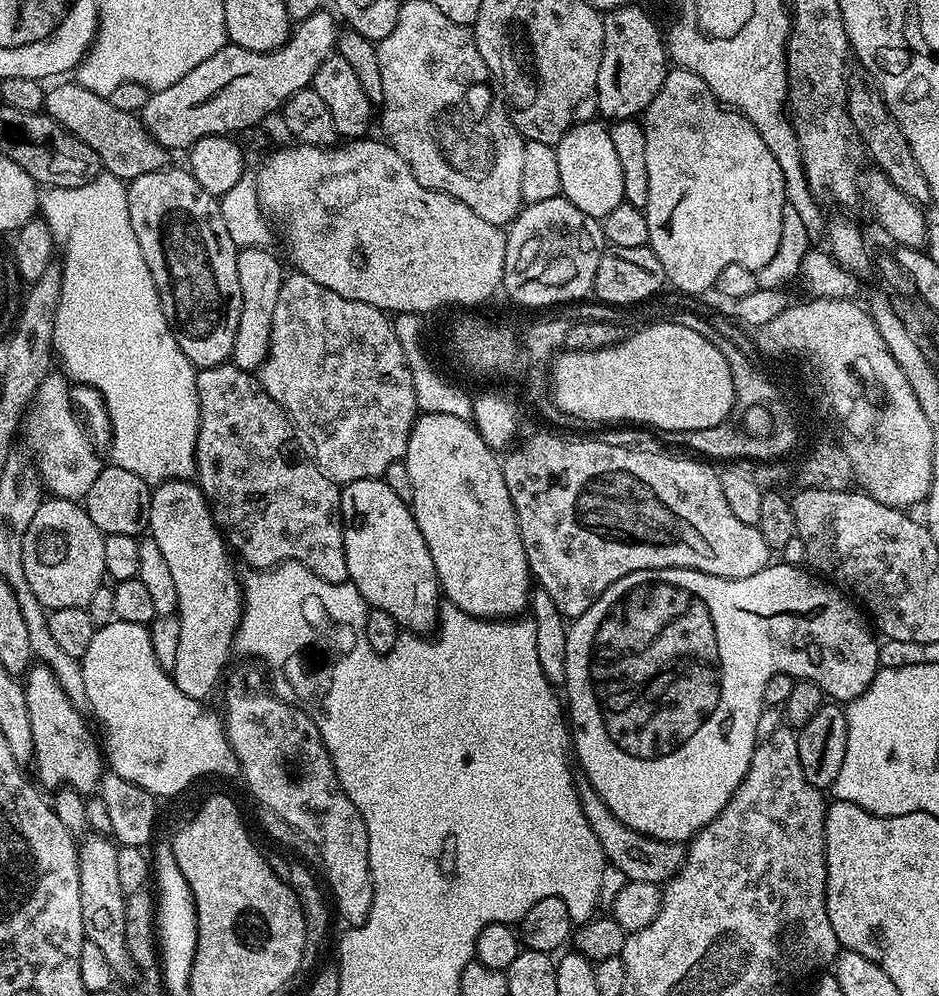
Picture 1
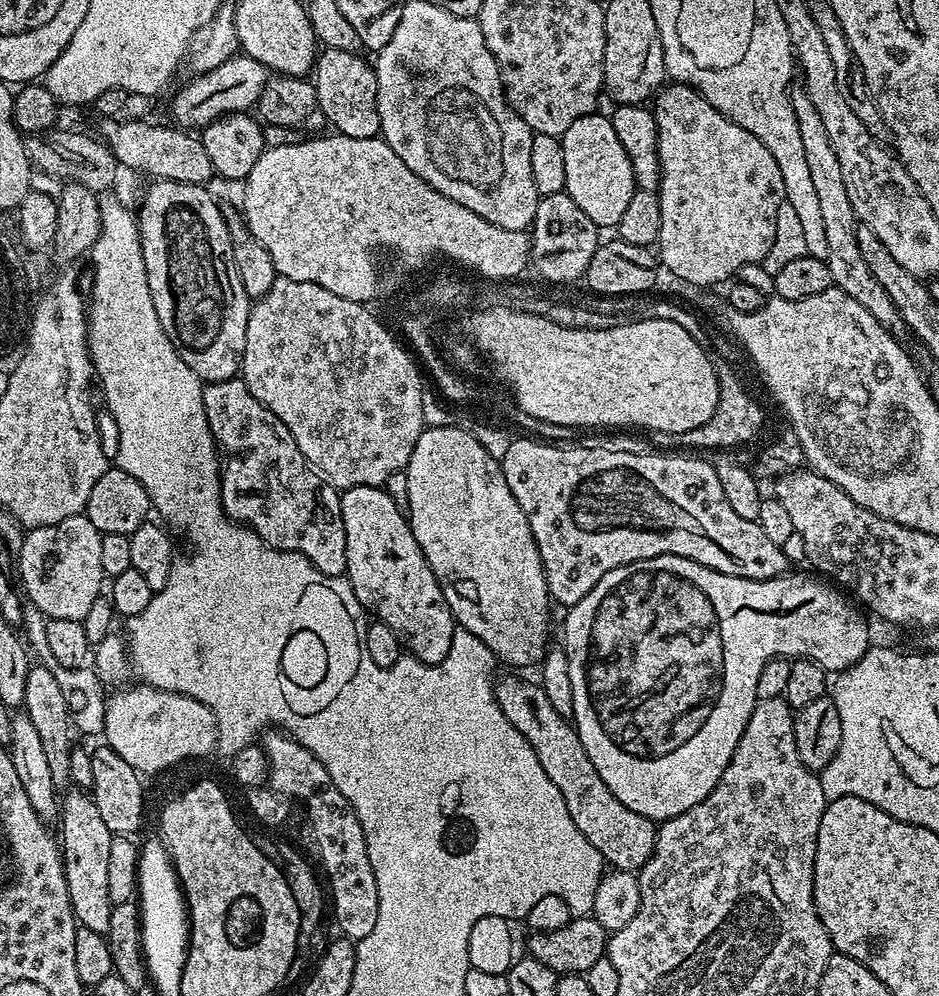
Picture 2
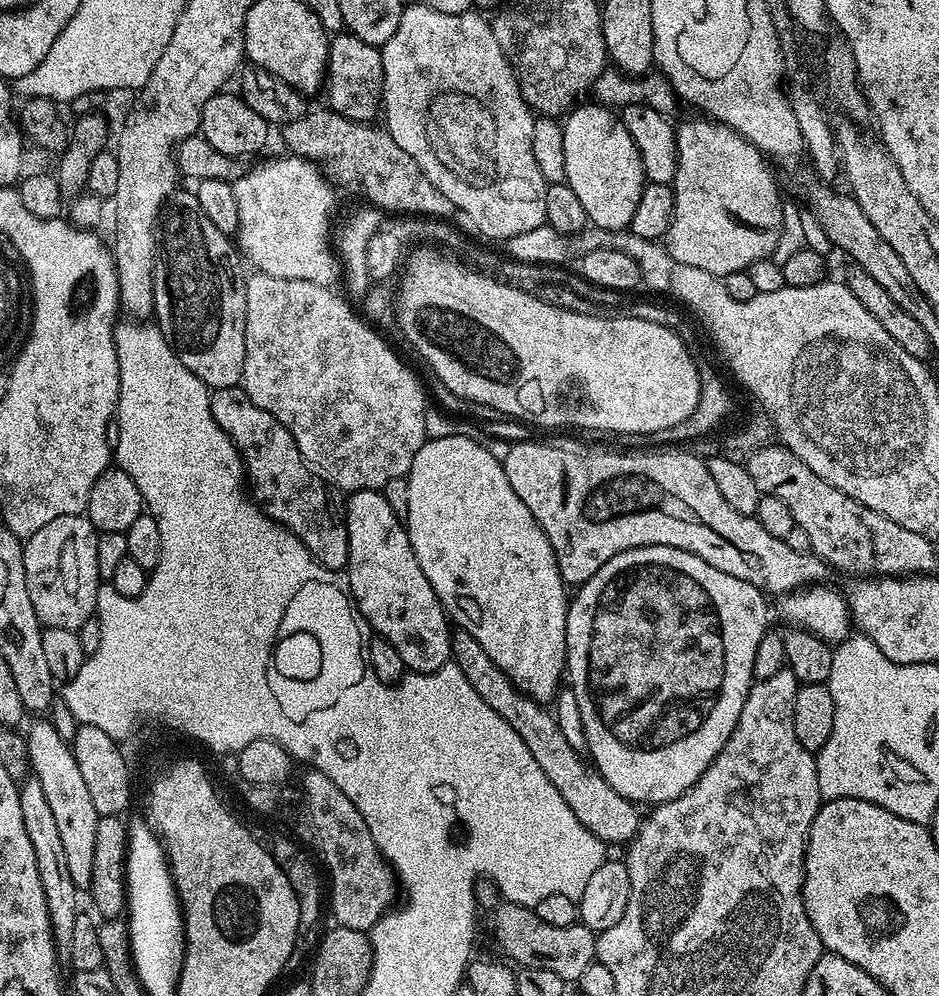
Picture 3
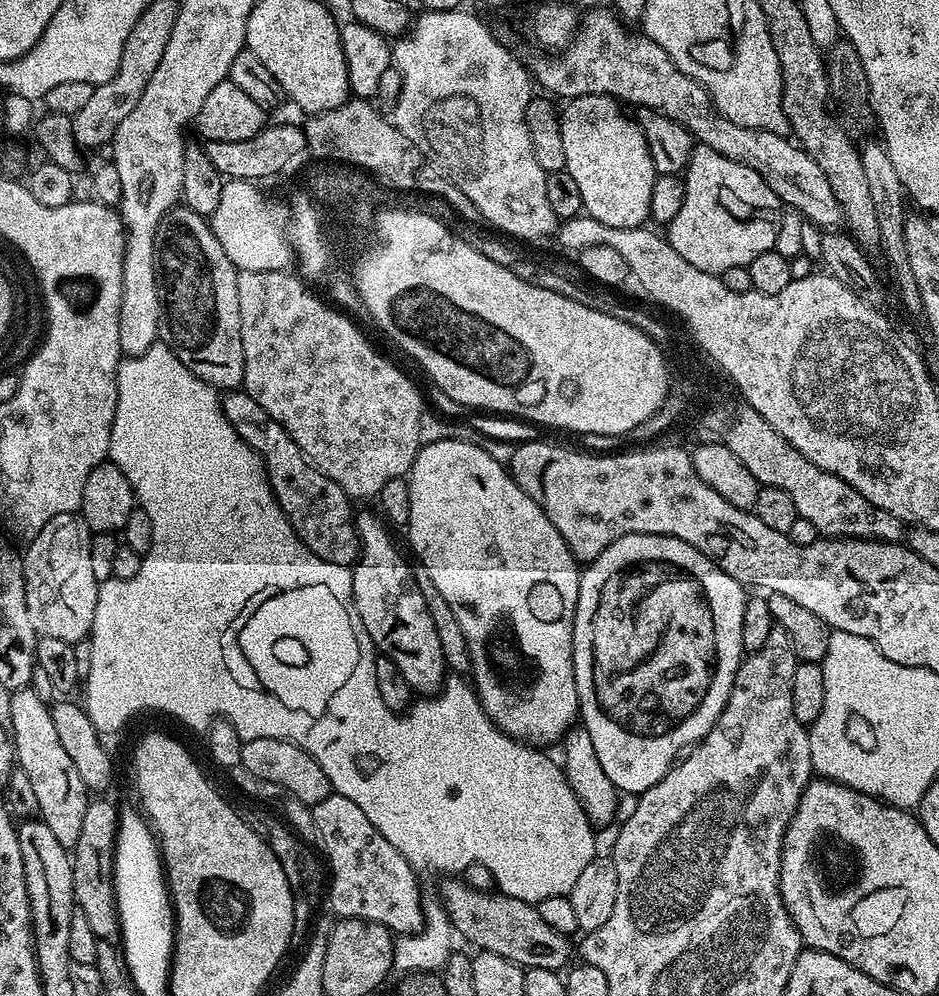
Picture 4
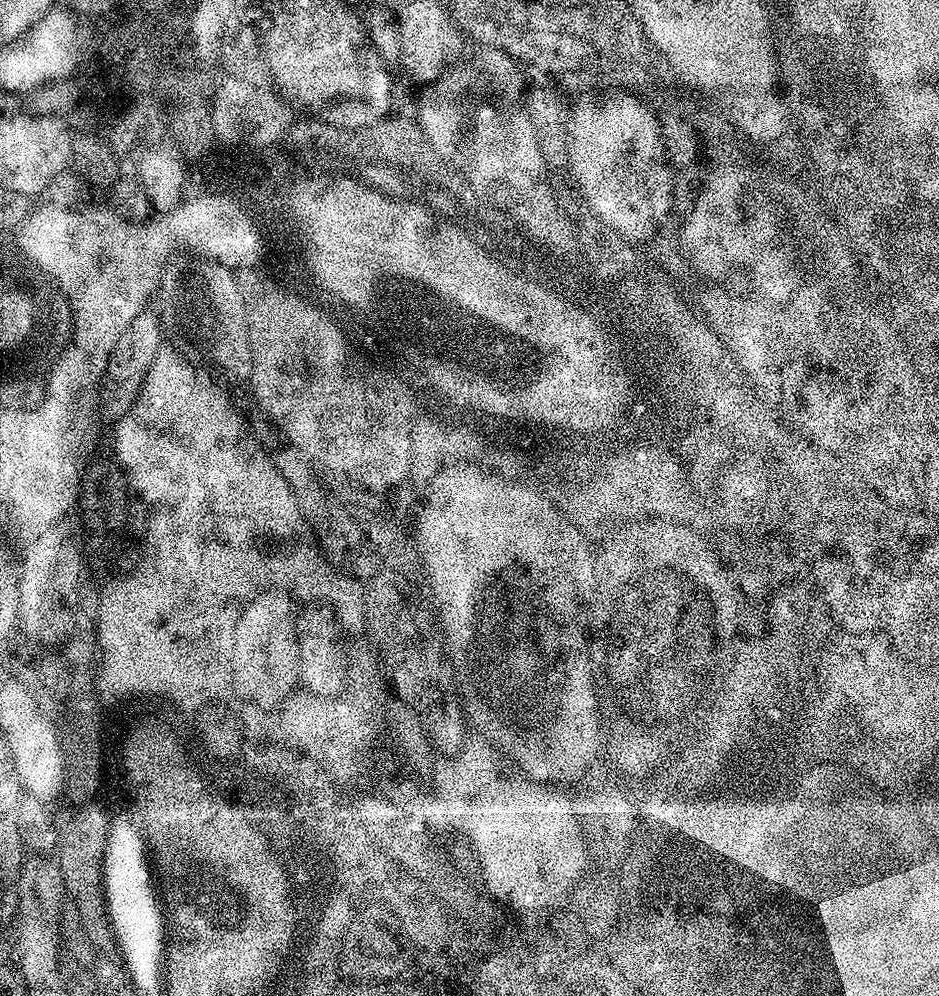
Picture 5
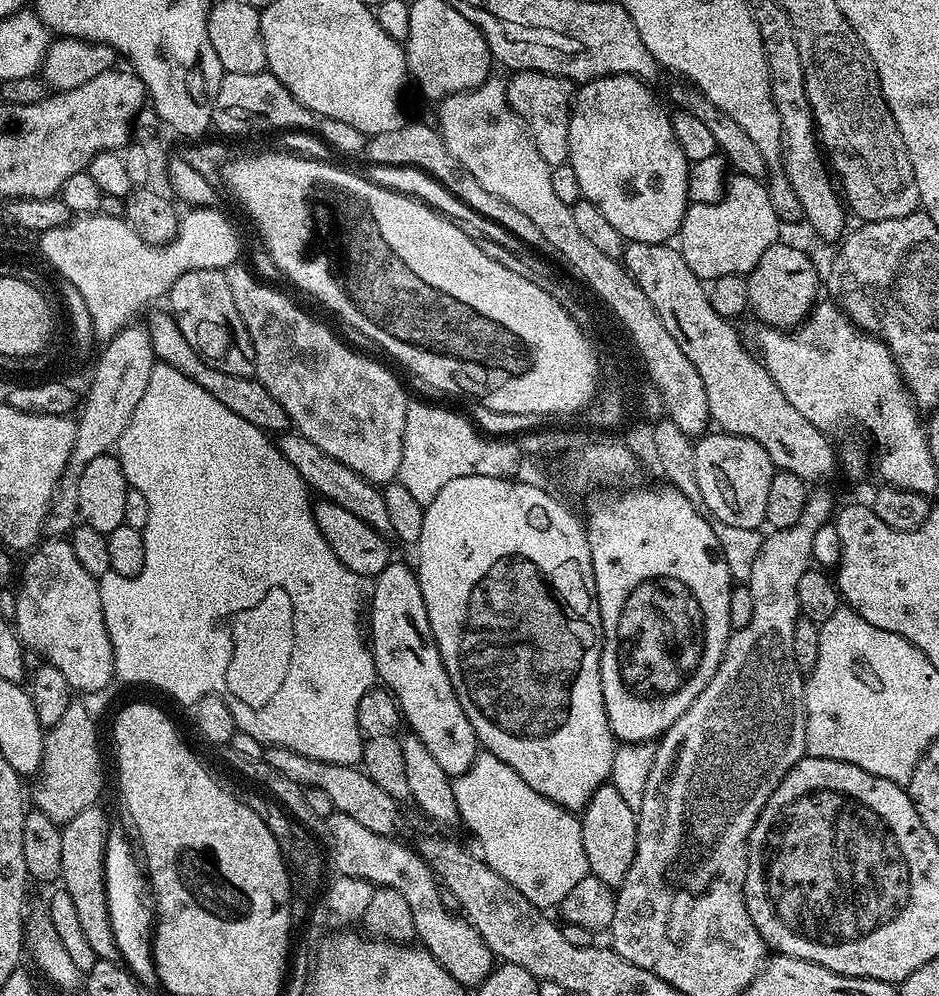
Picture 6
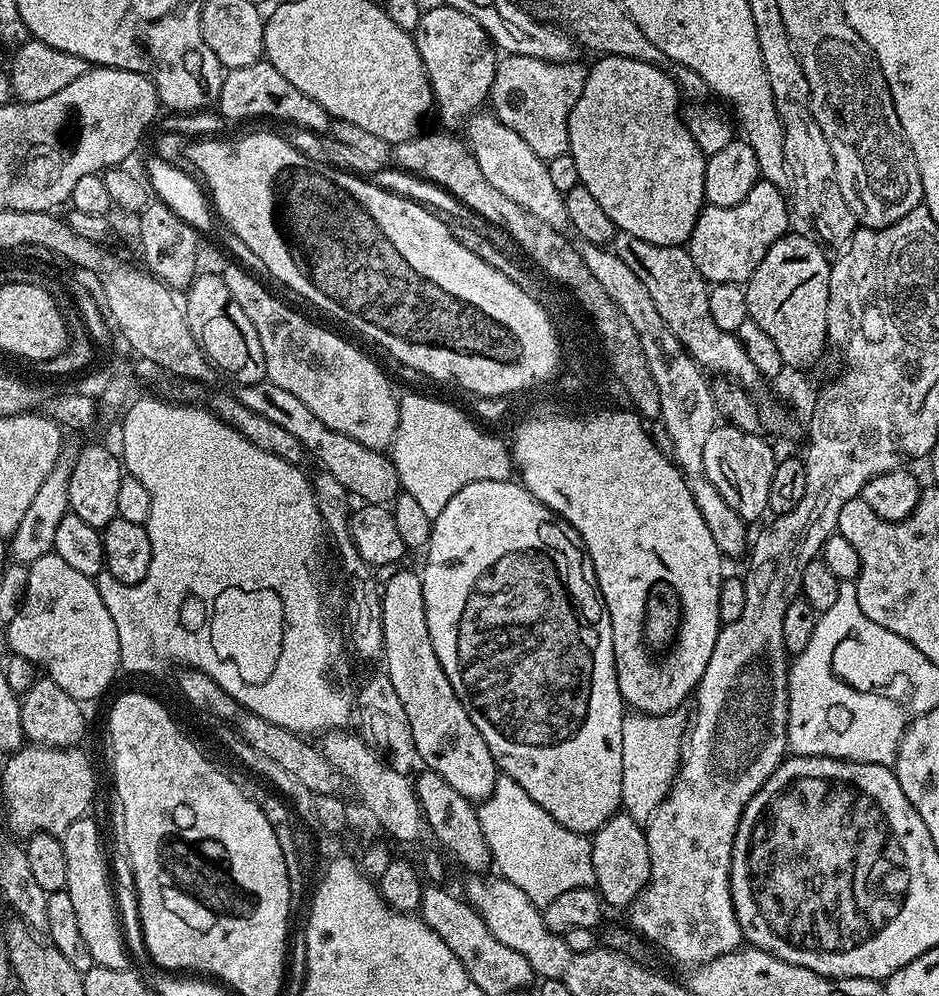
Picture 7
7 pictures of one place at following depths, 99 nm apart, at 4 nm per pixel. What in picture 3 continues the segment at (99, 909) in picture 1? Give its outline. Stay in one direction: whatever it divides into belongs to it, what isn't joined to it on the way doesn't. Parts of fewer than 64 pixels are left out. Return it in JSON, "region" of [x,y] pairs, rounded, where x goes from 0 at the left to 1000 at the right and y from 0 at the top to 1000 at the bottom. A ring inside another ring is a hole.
{"region":[[[43,721],[34,732],[29,732],[30,765],[33,776],[40,785],[45,785],[45,793],[49,797],[49,805],[58,816],[62,837],[66,844],[66,853],[70,856],[70,869],[75,873],[75,886],[79,886],[82,894],[93,894],[96,890],[96,882],[100,878],[100,840],[104,833],[106,818],[100,813],[100,805],[96,802],[96,796],[92,794],[92,785],[83,773],[83,765],[77,756],[77,748],[62,737],[62,733],[54,722]]]}

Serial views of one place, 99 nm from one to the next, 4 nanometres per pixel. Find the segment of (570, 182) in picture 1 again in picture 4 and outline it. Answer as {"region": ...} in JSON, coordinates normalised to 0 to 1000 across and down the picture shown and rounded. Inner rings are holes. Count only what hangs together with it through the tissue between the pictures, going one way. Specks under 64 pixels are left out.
{"region":[[[624,94],[610,96],[596,112],[599,127],[599,147],[603,151],[603,171],[611,179],[622,204],[621,212],[637,223],[655,229],[681,229],[691,220],[692,195],[696,192],[696,183],[701,174],[692,159],[688,139],[678,127],[676,119],[663,112],[661,101],[652,96]]]}

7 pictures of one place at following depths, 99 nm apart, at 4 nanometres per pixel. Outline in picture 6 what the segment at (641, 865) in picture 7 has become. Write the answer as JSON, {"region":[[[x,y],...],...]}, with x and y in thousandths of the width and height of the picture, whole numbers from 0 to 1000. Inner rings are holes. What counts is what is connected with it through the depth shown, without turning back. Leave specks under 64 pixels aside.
{"region":[[[649,785],[642,787],[628,801],[617,820],[620,833],[620,853],[624,853],[626,874],[641,882],[641,886],[659,890],[666,878],[671,873],[677,856],[678,812],[667,809],[667,801]]]}

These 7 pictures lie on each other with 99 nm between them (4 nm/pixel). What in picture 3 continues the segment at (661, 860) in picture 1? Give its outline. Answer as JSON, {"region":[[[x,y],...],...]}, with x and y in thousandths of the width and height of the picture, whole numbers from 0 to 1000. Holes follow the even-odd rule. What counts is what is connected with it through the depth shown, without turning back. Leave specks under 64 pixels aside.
{"region":[[[482,630],[480,637],[481,663],[488,669],[488,673],[496,677],[496,685],[505,689],[505,697],[509,697],[509,701],[513,701],[513,705],[518,705],[522,713],[526,713],[531,719],[539,721],[543,729],[547,729],[552,741],[560,745],[564,761],[569,761],[569,765],[577,769],[577,777],[581,777],[581,781],[590,785],[590,793],[594,793],[594,797],[599,797],[600,803],[603,804],[603,809],[611,813],[611,821],[616,821],[616,825],[620,825],[620,829],[624,829],[624,833],[628,833],[628,837],[643,844],[644,848],[668,848],[682,831],[683,812],[674,804],[658,797],[658,793],[654,793],[654,789],[650,789],[638,775],[628,773],[619,752],[603,745],[591,718],[585,712],[583,715],[579,712],[583,710],[576,704],[564,702],[547,690],[543,681],[539,681],[539,677],[530,673],[526,665],[522,665],[522,657],[518,657],[518,653],[509,649],[507,642],[497,633]]]}

